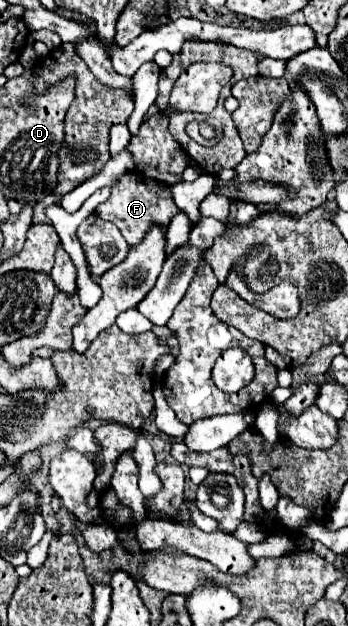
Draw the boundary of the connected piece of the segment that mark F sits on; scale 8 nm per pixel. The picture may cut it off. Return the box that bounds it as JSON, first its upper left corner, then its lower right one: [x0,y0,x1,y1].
[95,175,179,247]

